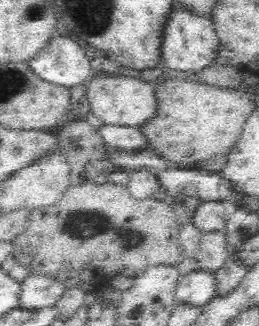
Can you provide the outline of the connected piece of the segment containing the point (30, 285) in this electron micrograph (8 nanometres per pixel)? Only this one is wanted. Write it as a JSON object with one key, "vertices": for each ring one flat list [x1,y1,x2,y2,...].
{"vertices":[[30,273,22,282,20,308,40,310,55,306,66,291,65,283,61,283,60,280]]}

